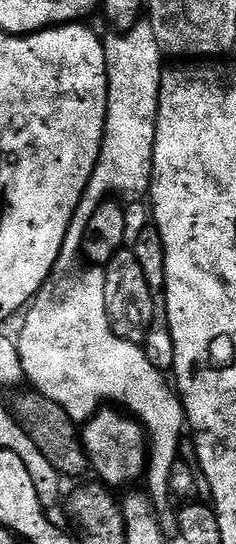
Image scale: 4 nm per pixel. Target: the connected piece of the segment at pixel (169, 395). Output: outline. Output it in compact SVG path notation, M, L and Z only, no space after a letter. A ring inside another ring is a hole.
M149 23L138 24L132 30L110 34L105 37L106 73L108 74L108 110L106 111L106 129L102 139L102 149L98 155L96 166L92 170L92 178L86 187L86 194L76 206L76 214L72 214L72 222L68 226L68 234L64 234L64 246L54 264L49 280L43 284L38 295L25 309L26 321L22 324L22 333L16 336L18 357L22 363L23 377L30 380L29 387L52 398L76 422L91 420L99 408L106 405L121 406L128 410L139 424L146 430L148 437L148 465L144 477L145 491L150 501L154 503L154 511L159 517L166 518L170 512L172 501L172 481L174 465L179 463L178 451L182 448L182 428L187 427L186 412L182 409L182 401L176 395L171 381L163 372L156 370L152 362L148 362L142 344L133 344L118 338L109 324L108 311L105 309L104 284L105 267L90 266L87 272L74 272L78 268L78 259L83 259L82 243L86 237L88 226L92 222L92 214L103 202L111 198L142 198L150 191L150 175L154 169L154 143L156 142L156 122L160 118L160 82L164 71L164 53L156 42L156 34Z

